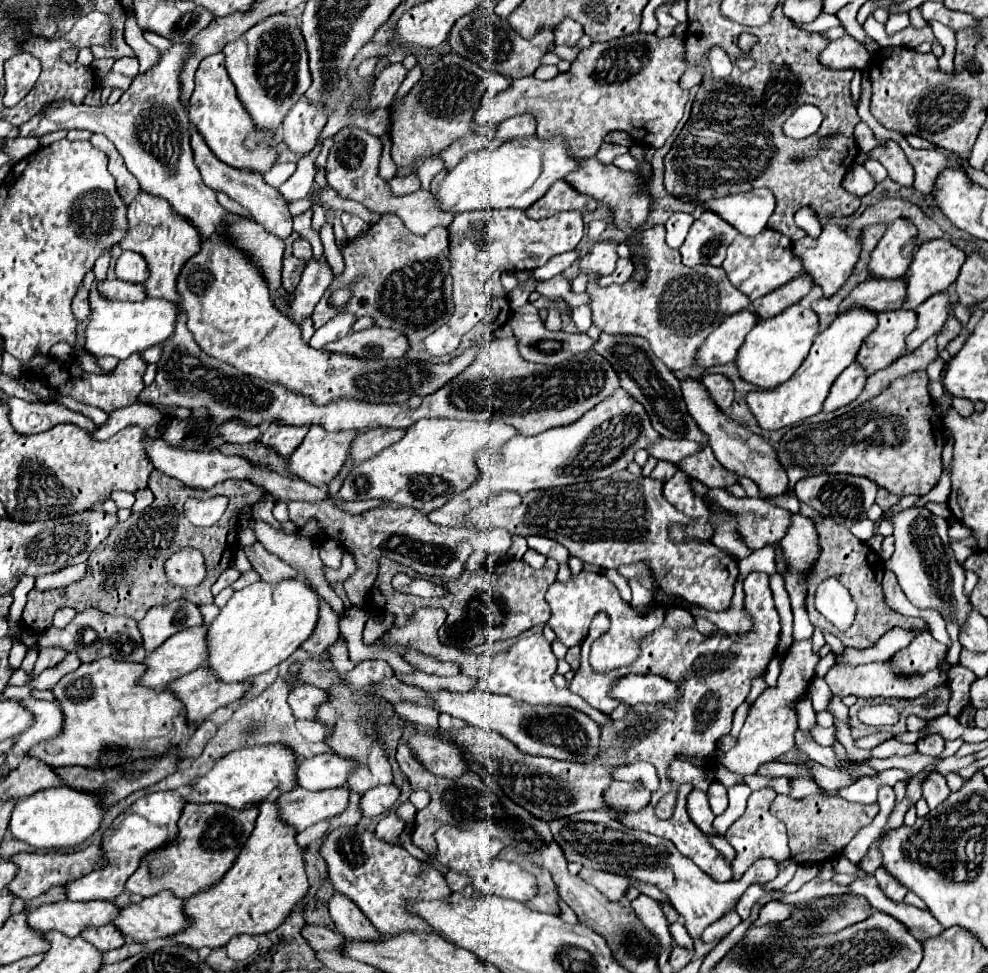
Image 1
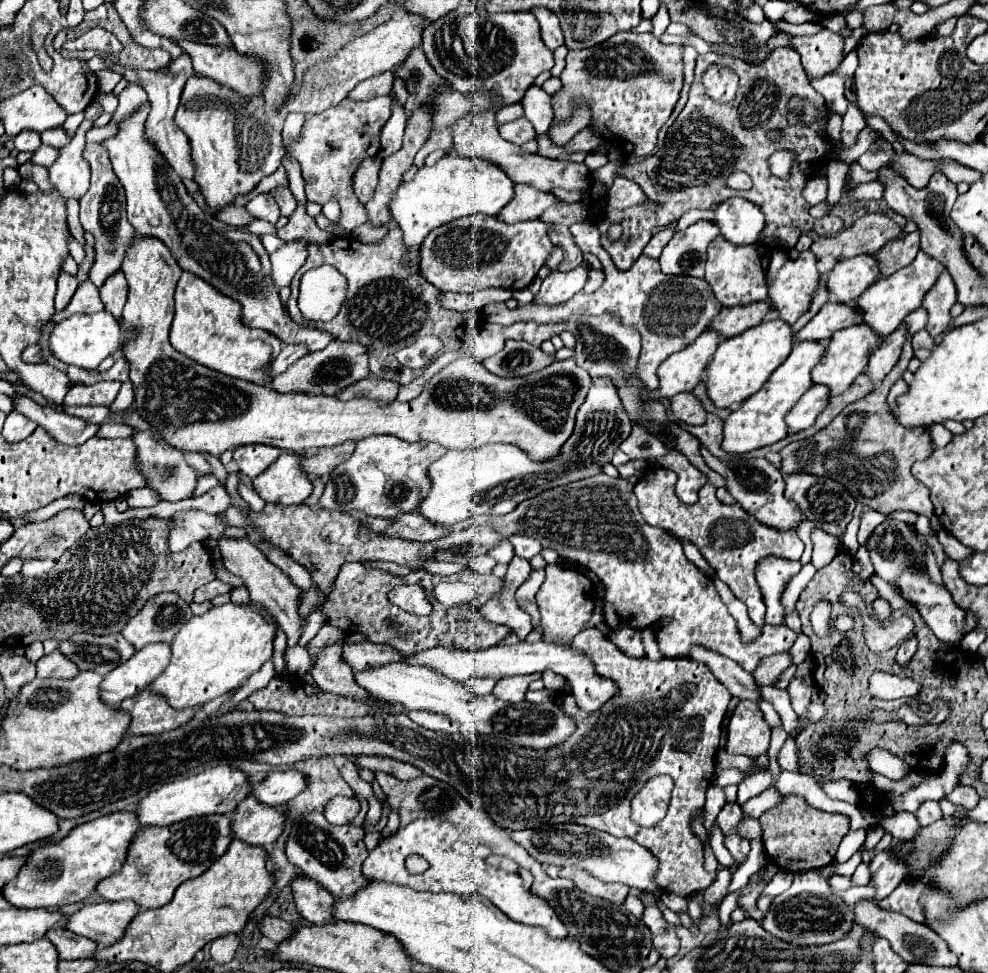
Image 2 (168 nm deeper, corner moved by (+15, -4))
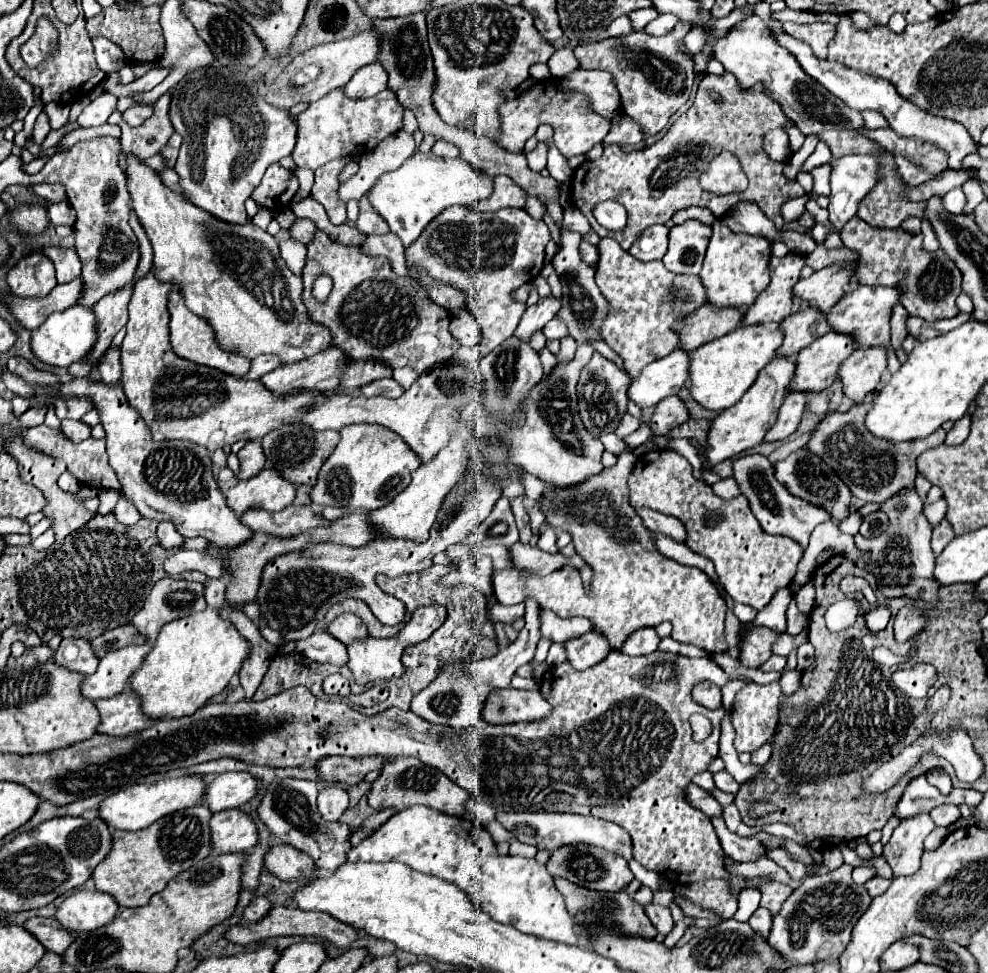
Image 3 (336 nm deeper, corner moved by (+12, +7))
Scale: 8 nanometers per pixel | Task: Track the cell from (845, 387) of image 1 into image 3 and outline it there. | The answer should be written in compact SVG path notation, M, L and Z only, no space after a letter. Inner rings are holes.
M789 393L779 407L777 421L767 431L763 443L775 443L781 439L787 439L791 433L795 433L805 409L805 393Z

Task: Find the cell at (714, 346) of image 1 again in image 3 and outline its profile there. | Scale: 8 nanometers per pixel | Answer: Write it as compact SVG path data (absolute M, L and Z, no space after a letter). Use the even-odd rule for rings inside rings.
M675 349L667 357L653 361L629 387L629 401L637 407L653 407L665 397L677 395L687 381L689 353Z

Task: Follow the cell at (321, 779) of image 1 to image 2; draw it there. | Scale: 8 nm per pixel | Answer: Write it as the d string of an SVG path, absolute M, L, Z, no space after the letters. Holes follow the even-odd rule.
M276 770L270 772L264 780L252 782L252 794L264 802L264 804L286 804L300 792L304 792L308 786L306 776L298 770Z

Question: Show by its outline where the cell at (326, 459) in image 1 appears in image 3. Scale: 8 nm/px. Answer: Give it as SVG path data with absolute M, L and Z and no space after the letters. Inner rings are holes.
M263 469L257 477L239 481L231 491L227 491L227 505L241 517L249 509L283 511L295 499L295 485L283 481L275 469Z

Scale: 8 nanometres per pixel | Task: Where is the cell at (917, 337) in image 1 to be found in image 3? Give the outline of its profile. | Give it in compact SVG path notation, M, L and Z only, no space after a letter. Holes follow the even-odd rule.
M857 349L839 365L839 379L843 393L857 405L871 395L887 369L887 357L883 349Z

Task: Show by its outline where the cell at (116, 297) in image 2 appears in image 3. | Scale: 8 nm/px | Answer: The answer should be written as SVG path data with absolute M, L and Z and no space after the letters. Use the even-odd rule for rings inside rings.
M129 283L123 289L119 289L119 293L107 295L107 297L103 297L103 301L99 301L95 307L91 307L91 311L95 313L95 319L97 319L99 333L95 339L95 345L83 357L83 361L75 361L69 365L71 377L87 377L93 371L93 365L107 353L115 333L121 327L125 327L125 323L127 323L127 305L131 299L131 291L133 291L133 285Z

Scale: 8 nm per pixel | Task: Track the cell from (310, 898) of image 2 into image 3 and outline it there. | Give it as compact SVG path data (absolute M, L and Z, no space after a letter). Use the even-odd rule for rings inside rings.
M273 845L265 853L265 867L283 881L293 881L295 877L315 877L317 869L309 855L291 845Z

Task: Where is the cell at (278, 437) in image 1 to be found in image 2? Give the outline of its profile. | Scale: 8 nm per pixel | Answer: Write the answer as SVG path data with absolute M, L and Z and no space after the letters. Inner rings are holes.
M246 444L234 450L234 462L246 478L254 480L280 456L280 452L280 448L268 444Z

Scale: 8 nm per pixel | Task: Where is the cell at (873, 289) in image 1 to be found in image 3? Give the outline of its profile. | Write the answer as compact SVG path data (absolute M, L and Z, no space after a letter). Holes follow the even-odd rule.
M801 309L781 321L779 329L785 339L779 347L777 357L795 357L803 347L813 343L813 339L829 333L825 313L815 313L815 309Z

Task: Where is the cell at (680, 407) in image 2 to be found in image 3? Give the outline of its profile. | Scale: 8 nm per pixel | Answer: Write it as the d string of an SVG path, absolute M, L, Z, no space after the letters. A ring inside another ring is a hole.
M673 395L673 397L663 399L655 407L655 413L649 421L649 427L653 431L653 437L661 437L661 435L667 435L677 425L685 423L687 419L689 419L689 413L687 413L683 401L677 395Z

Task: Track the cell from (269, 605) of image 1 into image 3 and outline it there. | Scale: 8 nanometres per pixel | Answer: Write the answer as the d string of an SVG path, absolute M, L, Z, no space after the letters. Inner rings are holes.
M213 609L191 613L167 623L155 641L155 649L129 677L129 687L141 701L141 711L153 719L191 717L213 695L221 693L247 657L247 643L231 621L221 619Z

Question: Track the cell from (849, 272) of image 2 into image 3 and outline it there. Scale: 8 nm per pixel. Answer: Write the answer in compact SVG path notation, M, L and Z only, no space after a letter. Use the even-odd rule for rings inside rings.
M827 267L795 283L793 295L819 309L821 313L827 313L843 297L843 289L845 285L849 285L853 275L855 269L851 269L851 273L843 273L843 269Z

